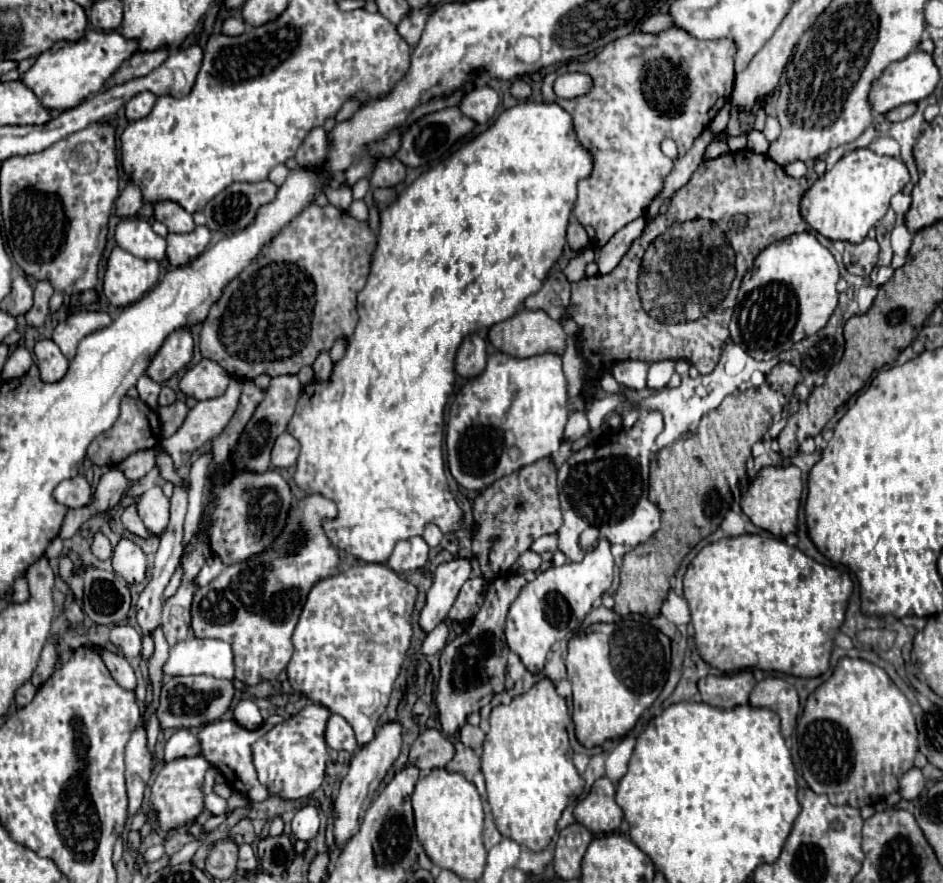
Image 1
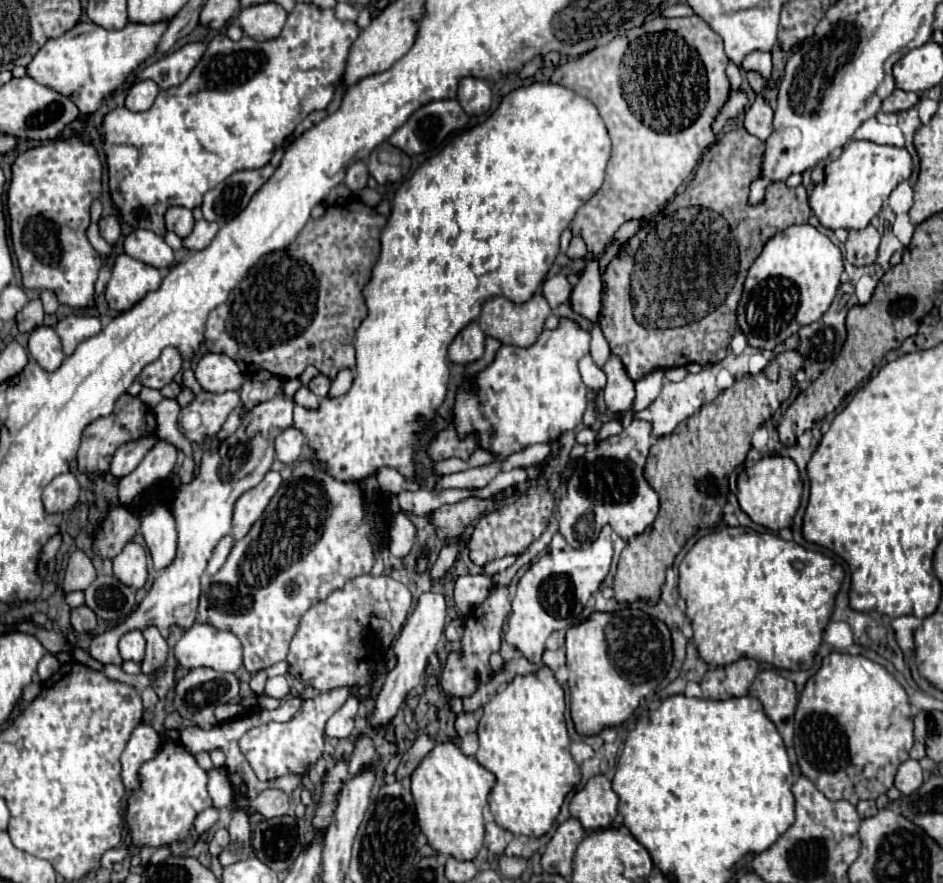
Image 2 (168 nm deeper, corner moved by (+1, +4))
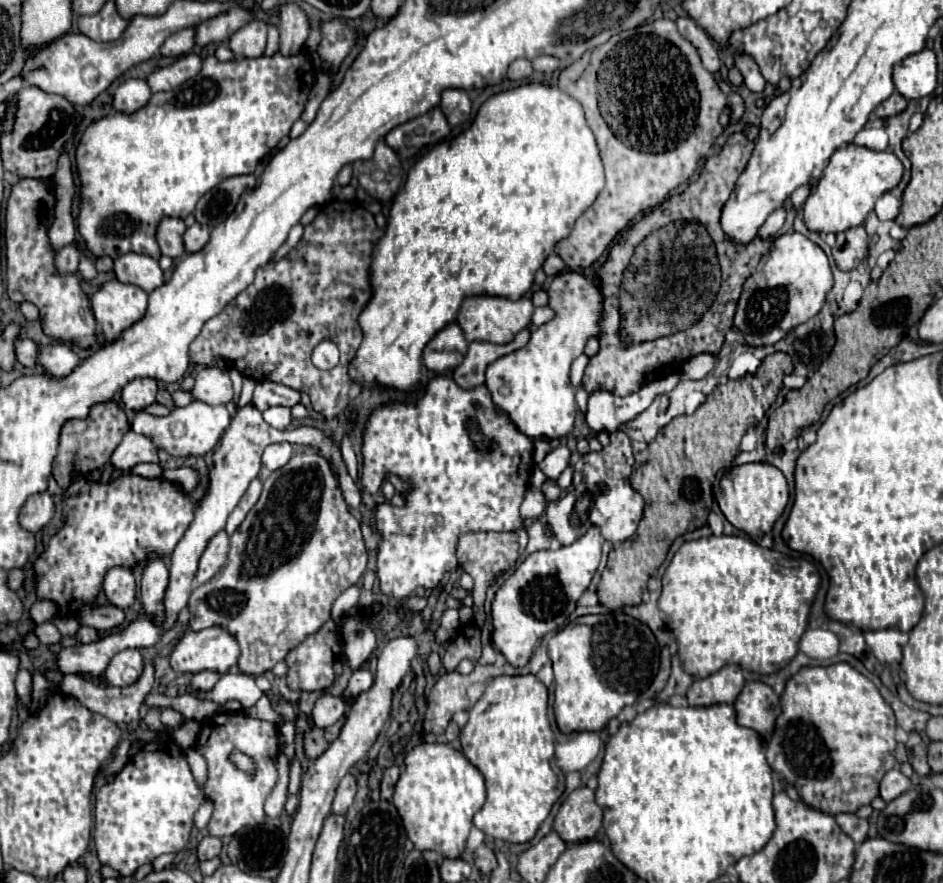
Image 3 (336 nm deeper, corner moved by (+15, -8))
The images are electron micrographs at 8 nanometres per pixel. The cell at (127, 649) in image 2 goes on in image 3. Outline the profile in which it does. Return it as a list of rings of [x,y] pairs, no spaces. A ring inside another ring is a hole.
[[[128,648],[128,650],[122,650],[118,652],[110,666],[106,668],[106,678],[112,686],[120,686],[120,688],[126,688],[130,684],[134,684],[140,674],[144,670],[144,660],[142,660],[142,654],[140,650],[136,648]]]

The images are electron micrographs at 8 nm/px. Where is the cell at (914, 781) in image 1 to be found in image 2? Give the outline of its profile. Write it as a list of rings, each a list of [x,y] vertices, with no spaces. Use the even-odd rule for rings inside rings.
[[[906,760],[904,764],[900,764],[894,786],[904,794],[910,796],[914,790],[918,790],[918,786],[922,786],[922,768],[916,760]]]

